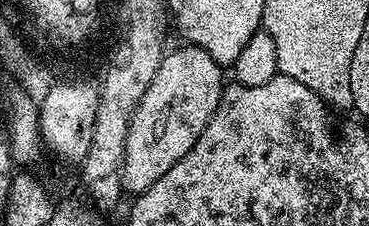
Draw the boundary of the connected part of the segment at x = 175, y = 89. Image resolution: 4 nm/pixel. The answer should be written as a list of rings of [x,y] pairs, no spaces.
[[[192,46],[180,47],[162,55],[159,70],[155,70],[155,78],[151,78],[151,84],[147,86],[147,94],[143,94],[139,106],[135,106],[135,114],[127,130],[127,146],[121,171],[121,187],[126,193],[140,194],[159,182],[159,178],[163,178],[163,174],[167,174],[167,170],[171,170],[171,166],[175,166],[175,162],[179,162],[179,158],[183,158],[183,154],[195,146],[199,134],[203,134],[221,101],[222,65],[217,64],[215,58],[207,54],[207,50]]]

